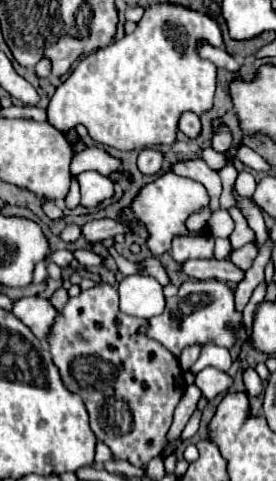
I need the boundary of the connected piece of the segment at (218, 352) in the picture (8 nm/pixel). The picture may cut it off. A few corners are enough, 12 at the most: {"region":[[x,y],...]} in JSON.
{"region":[[203,345],[201,357],[191,367],[197,375],[205,367],[227,371],[229,351],[217,345]]}

